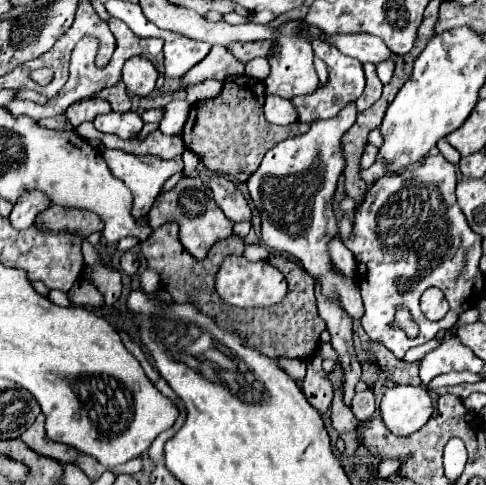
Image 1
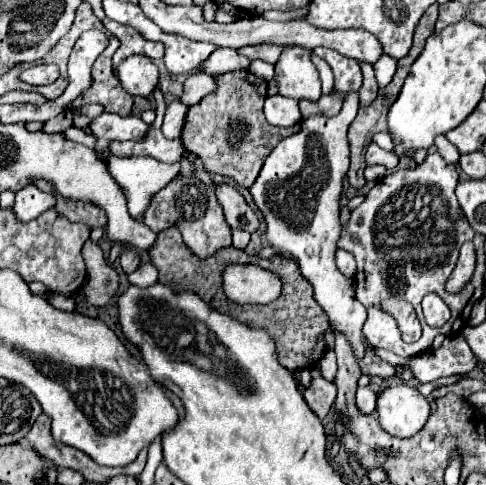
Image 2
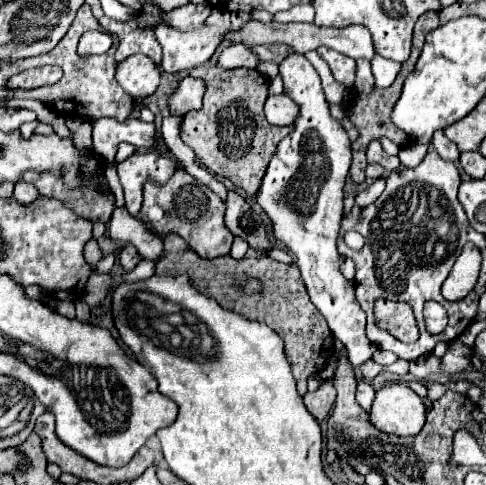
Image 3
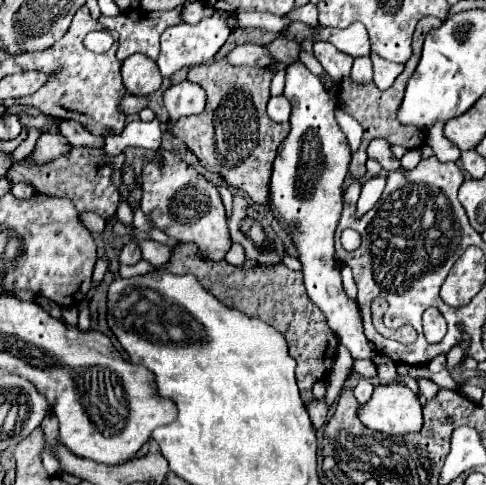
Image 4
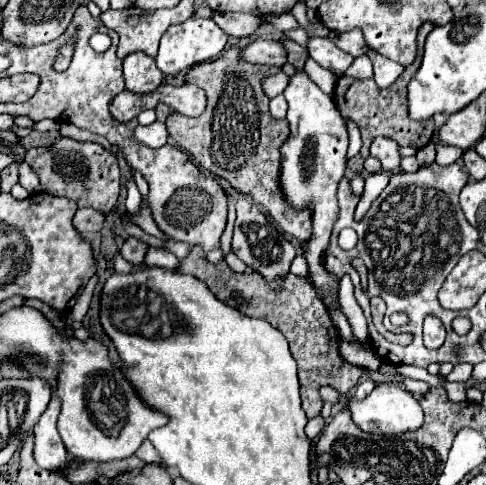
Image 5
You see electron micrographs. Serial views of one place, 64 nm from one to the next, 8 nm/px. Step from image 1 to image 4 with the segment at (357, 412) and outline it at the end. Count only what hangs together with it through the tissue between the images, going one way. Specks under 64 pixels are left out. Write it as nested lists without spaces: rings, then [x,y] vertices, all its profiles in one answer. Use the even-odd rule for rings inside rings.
[[[360,380],[360,382],[358,382],[358,386],[354,388],[354,396],[356,396],[356,400],[364,406],[364,404],[370,400],[372,390],[374,390],[372,382],[368,382],[368,380]]]

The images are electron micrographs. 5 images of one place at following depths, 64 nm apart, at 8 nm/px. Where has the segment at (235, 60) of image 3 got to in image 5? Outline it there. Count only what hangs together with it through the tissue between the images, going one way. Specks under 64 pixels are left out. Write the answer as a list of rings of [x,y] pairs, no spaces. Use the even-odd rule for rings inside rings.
[[[254,40],[248,46],[242,48],[240,60],[250,64],[276,64],[282,66],[286,62],[284,48],[280,48],[280,42],[266,42],[266,40]]]

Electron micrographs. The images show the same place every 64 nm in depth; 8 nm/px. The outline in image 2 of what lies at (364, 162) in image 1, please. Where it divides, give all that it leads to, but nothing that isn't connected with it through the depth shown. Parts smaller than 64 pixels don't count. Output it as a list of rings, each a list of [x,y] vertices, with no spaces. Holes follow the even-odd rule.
[[[370,144],[368,152],[366,152],[366,164],[368,166],[372,166],[372,164],[384,164],[388,170],[394,170],[398,166],[398,160],[390,152],[378,148],[376,144]]]

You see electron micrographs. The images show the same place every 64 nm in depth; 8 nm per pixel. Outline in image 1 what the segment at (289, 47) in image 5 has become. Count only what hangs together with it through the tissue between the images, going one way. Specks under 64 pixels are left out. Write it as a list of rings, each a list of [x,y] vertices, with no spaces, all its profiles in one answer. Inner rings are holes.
[[[232,42],[226,46],[230,50],[230,54],[234,54],[240,62],[248,62],[256,56],[266,56],[270,44],[266,42]]]

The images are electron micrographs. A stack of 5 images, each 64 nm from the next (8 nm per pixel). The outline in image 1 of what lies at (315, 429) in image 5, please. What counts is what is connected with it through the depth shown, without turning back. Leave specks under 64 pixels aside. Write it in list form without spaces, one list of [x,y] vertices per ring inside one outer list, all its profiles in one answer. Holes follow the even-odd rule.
[[[312,356],[308,360],[308,372],[306,372],[306,378],[302,380],[302,390],[308,398],[308,402],[312,402],[312,406],[318,412],[324,414],[330,408],[334,390],[332,390],[332,384],[330,384],[326,372],[322,370],[322,360],[318,356]]]

